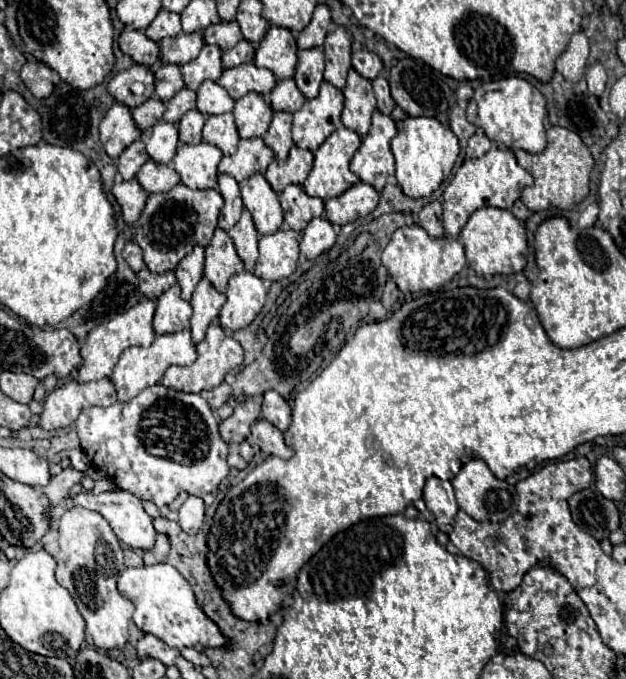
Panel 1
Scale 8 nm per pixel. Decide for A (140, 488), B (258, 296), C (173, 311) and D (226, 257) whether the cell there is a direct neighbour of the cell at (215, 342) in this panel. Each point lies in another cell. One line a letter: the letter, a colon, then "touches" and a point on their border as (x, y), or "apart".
A: touches (179, 390)
B: touches (223, 328)
C: apart
D: apart

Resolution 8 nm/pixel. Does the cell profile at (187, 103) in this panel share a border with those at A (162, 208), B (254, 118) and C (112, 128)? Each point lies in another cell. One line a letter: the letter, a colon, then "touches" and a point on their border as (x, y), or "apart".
A: apart
B: apart
C: apart

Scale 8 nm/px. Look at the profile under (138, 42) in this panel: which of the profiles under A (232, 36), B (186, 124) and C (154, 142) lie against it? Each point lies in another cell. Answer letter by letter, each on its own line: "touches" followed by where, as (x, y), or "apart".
A: apart
B: apart
C: apart

